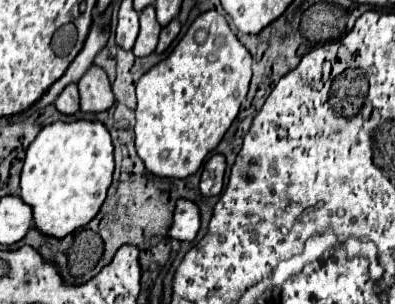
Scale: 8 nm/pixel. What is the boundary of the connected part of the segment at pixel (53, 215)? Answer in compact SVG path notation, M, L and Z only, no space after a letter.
M78 120L68 124L54 122L42 128L36 140L28 148L20 178L20 198L24 200L24 204L32 208L34 228L44 236L64 238L74 230L86 226L98 214L106 198L106 192L112 182L112 172L114 172L114 146L102 122L88 122L88 120Z

